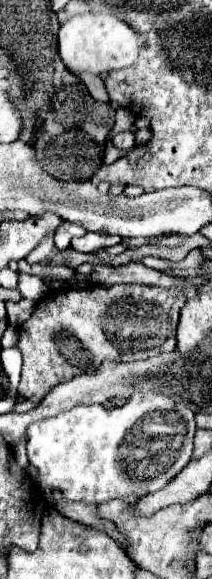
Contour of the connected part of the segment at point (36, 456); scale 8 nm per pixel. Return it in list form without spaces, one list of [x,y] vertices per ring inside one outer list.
[[[150,390],[136,392],[128,399],[114,398],[102,404],[76,406],[58,416],[38,420],[28,426],[28,460],[38,470],[38,482],[52,490],[60,490],[68,500],[102,504],[112,498],[130,494],[146,496],[164,488],[192,458],[192,438],[196,432],[194,412],[170,396]]]

